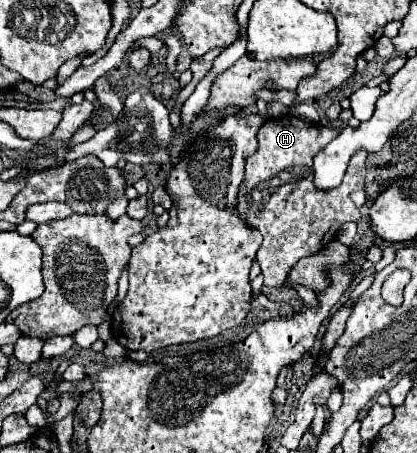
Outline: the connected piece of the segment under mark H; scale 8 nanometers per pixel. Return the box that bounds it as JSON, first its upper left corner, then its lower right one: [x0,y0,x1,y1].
[237,115,367,287]

